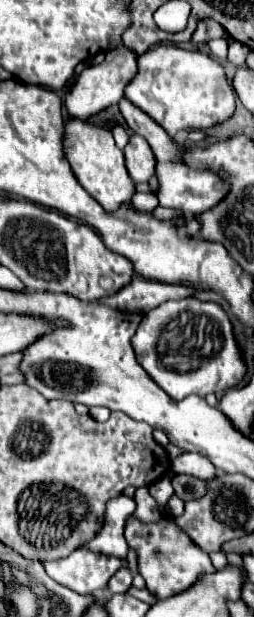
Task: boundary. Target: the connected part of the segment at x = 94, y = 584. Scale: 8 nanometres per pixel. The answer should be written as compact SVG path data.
M84 547L60 561L44 561L42 565L56 583L82 595L104 589L116 569L128 567L124 559L104 557L104 553L92 553Z

